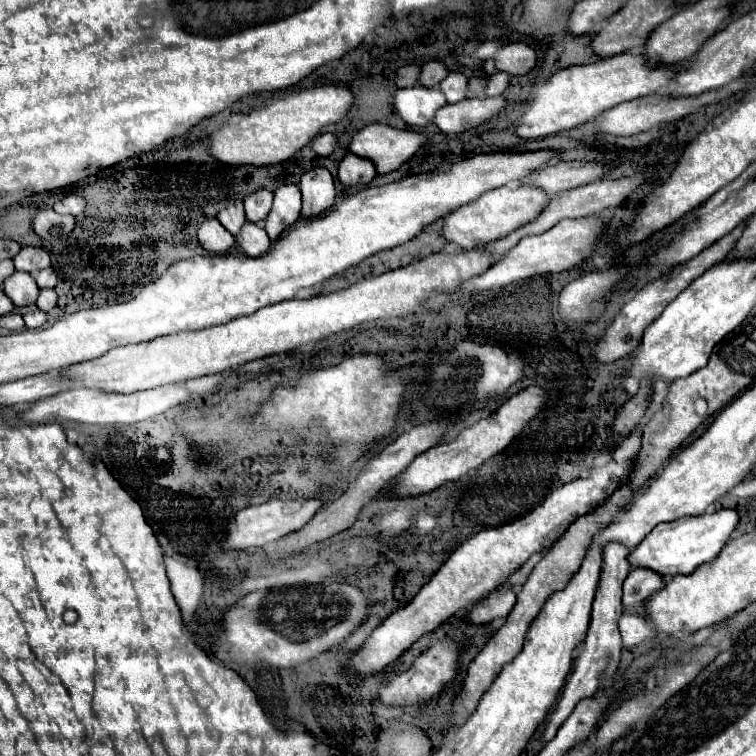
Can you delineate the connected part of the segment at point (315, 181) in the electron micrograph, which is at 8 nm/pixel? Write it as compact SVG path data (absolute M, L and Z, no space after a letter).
M315 167L303 173L299 189L303 195L303 217L321 215L321 211L327 211L333 205L337 193L333 177L325 167Z

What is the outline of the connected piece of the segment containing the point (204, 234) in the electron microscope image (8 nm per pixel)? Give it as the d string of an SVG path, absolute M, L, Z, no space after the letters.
M207 219L199 225L197 231L199 243L203 245L205 251L209 253L225 253L235 245L235 237L225 231L225 227L221 227L221 223L217 219Z

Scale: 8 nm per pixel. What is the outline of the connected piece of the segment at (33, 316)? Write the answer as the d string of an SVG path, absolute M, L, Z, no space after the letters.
M37 309L37 311L33 311L33 313L25 313L23 319L25 319L27 329L37 329L37 327L43 327L43 325L45 325L45 321L47 321L47 313Z

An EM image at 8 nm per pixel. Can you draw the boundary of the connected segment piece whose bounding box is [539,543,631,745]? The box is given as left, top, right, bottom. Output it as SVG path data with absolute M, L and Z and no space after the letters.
M609 543L609 547L605 549L605 559L603 559L603 571L601 571L601 579L599 579L599 587L597 587L597 595L595 595L595 603L593 603L593 613L591 613L591 623L589 623L589 631L587 637L579 649L579 655L575 659L573 671L561 691L561 699L557 701L557 707L551 711L551 715L547 717L545 723L545 731L541 735L541 745L545 745L547 741L551 741L557 733L557 729L563 725L563 721L571 715L571 711L575 709L575 705L581 699L589 699L593 697L603 685L613 681L613 675L619 667L619 657L621 657L621 635L619 635L619 627L617 621L623 615L623 581L631 569L629 563L629 551L627 547L621 547L619 543Z

